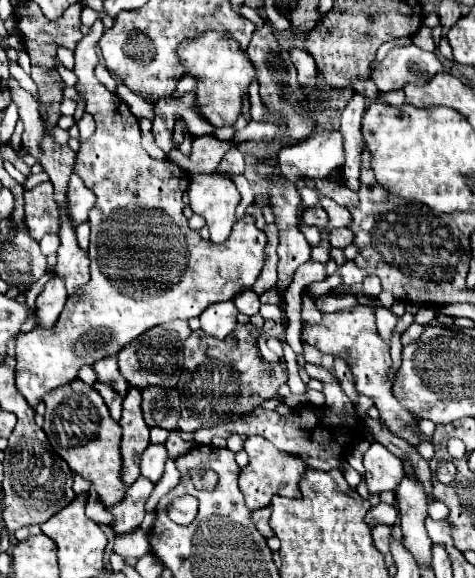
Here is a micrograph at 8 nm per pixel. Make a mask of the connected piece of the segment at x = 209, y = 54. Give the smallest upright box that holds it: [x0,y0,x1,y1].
[177,32,255,128]

